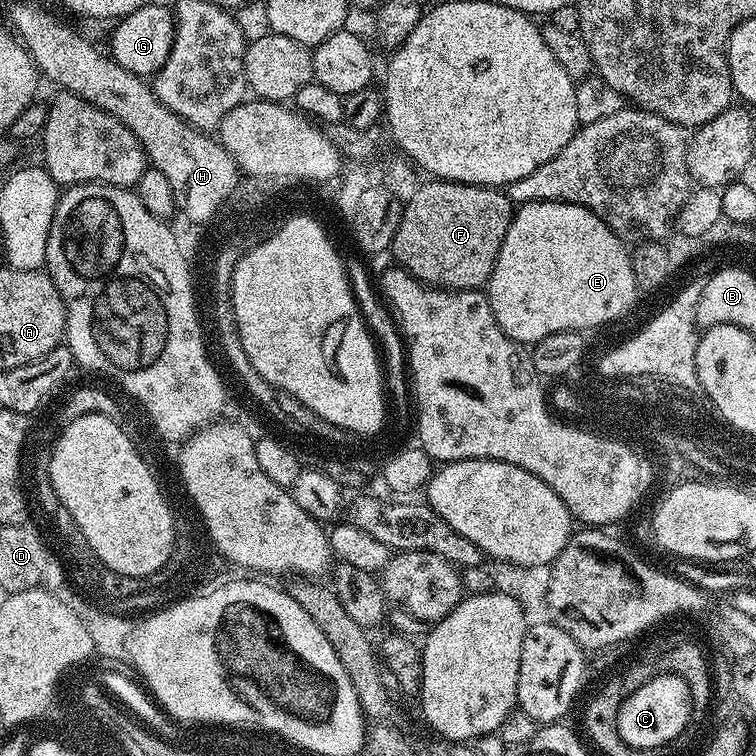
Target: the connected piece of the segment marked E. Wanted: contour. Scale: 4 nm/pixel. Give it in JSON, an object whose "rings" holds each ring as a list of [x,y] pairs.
{"rings":[[[534,202],[515,209],[492,277],[487,282],[486,295],[504,333],[518,344],[531,346],[546,338],[546,334],[600,328],[626,315],[638,297],[638,289],[625,241],[615,236],[602,218],[577,204]]]}

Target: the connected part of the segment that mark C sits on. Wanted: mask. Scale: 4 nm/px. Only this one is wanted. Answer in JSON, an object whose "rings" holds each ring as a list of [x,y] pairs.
{"rings":[[[669,672],[650,678],[650,682],[638,686],[638,690],[627,693],[618,710],[618,734],[622,734],[622,742],[635,748],[671,745],[692,723],[690,686]]]}

